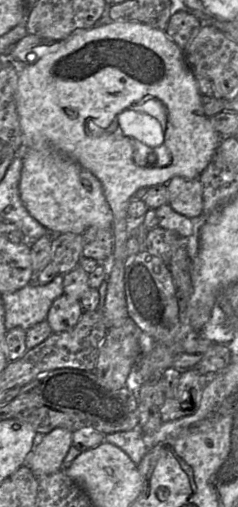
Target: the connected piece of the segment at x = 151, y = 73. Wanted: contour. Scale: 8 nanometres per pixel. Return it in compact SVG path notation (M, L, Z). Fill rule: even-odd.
M114 21L107 25L94 26L88 29L78 29L74 31L67 38L52 43L49 47L42 47L41 53L33 52L33 56L37 55L34 62L26 65L18 74L18 88L17 88L17 112L20 121L21 131L25 140L25 149L51 149L67 158L77 162L83 168L89 170L102 184L105 198L111 208L113 214L112 230L114 235L114 244L111 255L113 256L113 263L111 272L107 276L107 293L105 302L102 307L105 324L107 330L111 327L117 327L123 324L124 320L128 318L126 297L124 290L124 262L126 257L126 242L128 239L126 219L127 206L131 201L131 196L142 187L151 187L154 185L166 185L174 177L183 177L186 179L198 179L200 174L207 167L211 161L216 149L221 143L222 136L213 128L210 118L205 114L201 102L201 93L198 89L196 78L186 62L183 50L168 37L165 31L152 27L149 24L133 22L133 21ZM149 100L157 100L161 102L167 112L167 122L164 131L164 143L159 146L149 146L135 138L126 136L119 126L118 115L125 110L132 109L135 105L144 105L146 108L152 108L152 103Z

